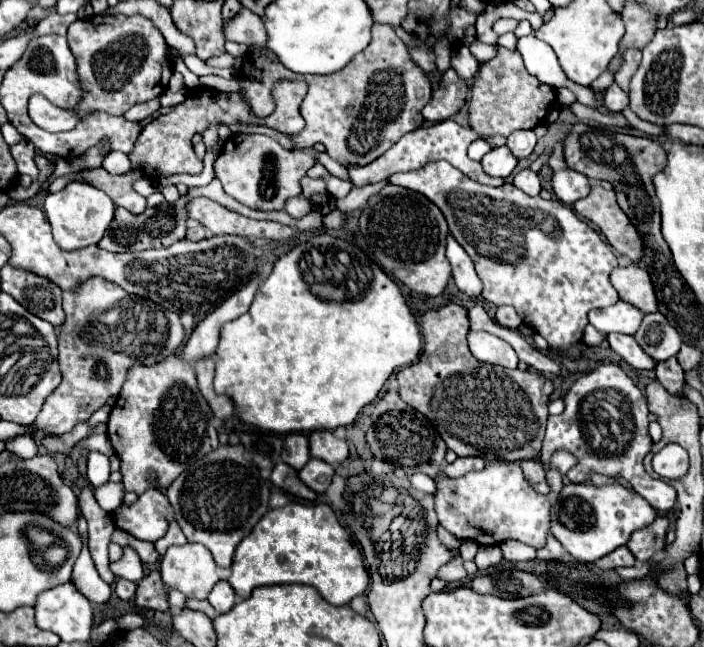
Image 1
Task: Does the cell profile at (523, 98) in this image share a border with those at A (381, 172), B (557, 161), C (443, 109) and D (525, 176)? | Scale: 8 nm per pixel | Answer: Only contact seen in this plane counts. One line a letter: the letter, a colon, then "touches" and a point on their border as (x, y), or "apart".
A: touches (476, 131)
B: apart
C: touches (469, 92)
D: apart

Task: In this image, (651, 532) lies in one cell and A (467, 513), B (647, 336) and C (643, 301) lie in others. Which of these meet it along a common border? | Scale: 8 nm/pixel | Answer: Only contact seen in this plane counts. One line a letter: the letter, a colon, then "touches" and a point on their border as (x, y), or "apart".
A: apart
B: apart
C: apart

